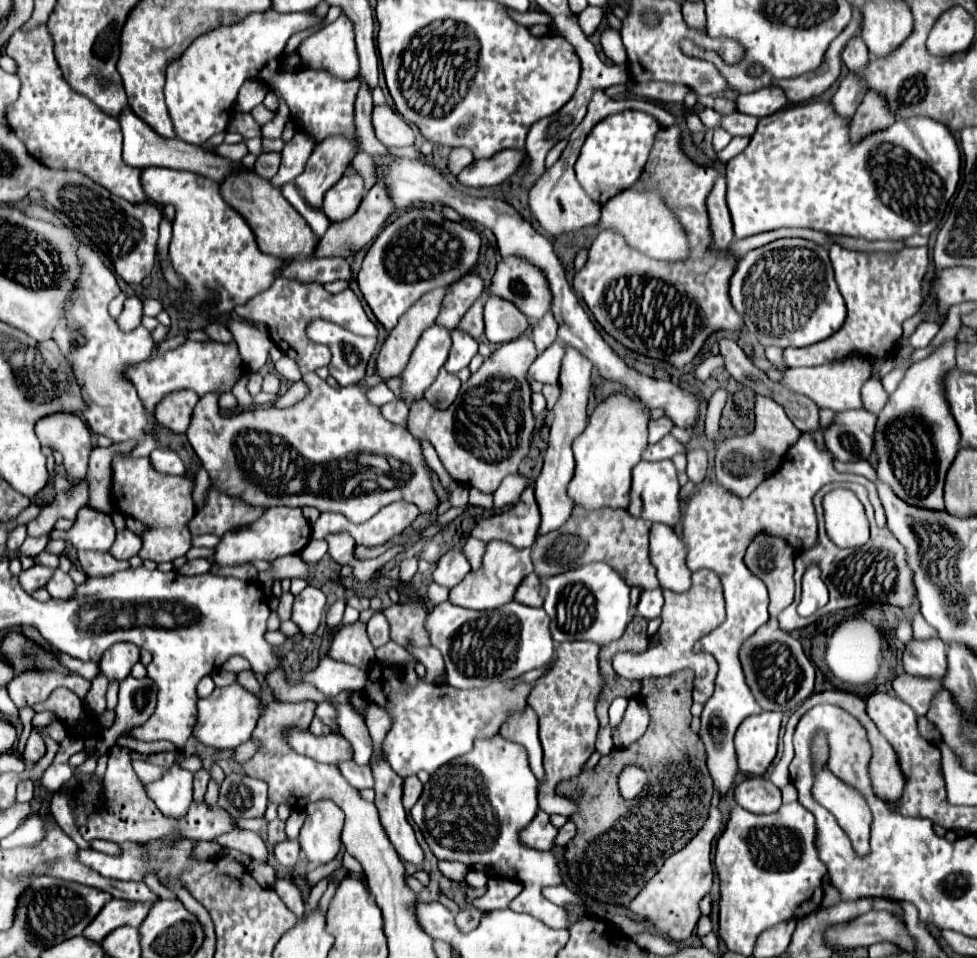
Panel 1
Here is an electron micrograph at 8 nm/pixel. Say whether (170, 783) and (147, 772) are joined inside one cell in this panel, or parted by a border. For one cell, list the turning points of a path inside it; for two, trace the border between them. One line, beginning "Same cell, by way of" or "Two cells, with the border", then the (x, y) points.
Two cells, with the border (144, 785), (160, 780), (163, 776), (165, 776), (166, 773), (169, 773), (170, 767)

